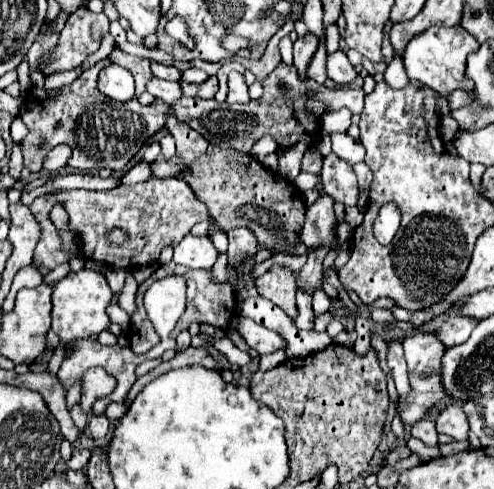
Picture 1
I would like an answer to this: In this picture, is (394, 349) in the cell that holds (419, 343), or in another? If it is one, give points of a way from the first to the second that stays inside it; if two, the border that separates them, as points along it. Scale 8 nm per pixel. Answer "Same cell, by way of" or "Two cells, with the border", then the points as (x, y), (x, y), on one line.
Two cells, with the border (401, 399), (407, 398), (411, 394), (411, 384), (409, 381), (408, 367), (404, 356), (404, 349), (402, 348), (402, 343)

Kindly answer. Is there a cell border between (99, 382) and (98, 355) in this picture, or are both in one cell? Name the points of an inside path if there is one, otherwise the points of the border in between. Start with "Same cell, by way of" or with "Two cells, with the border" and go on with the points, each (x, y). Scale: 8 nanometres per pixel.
Two cells, with the border (82, 386), (85, 373), (93, 367), (102, 367), (111, 377), (116, 379), (113, 392), (110, 395), (97, 399), (93, 403), (92, 414)

